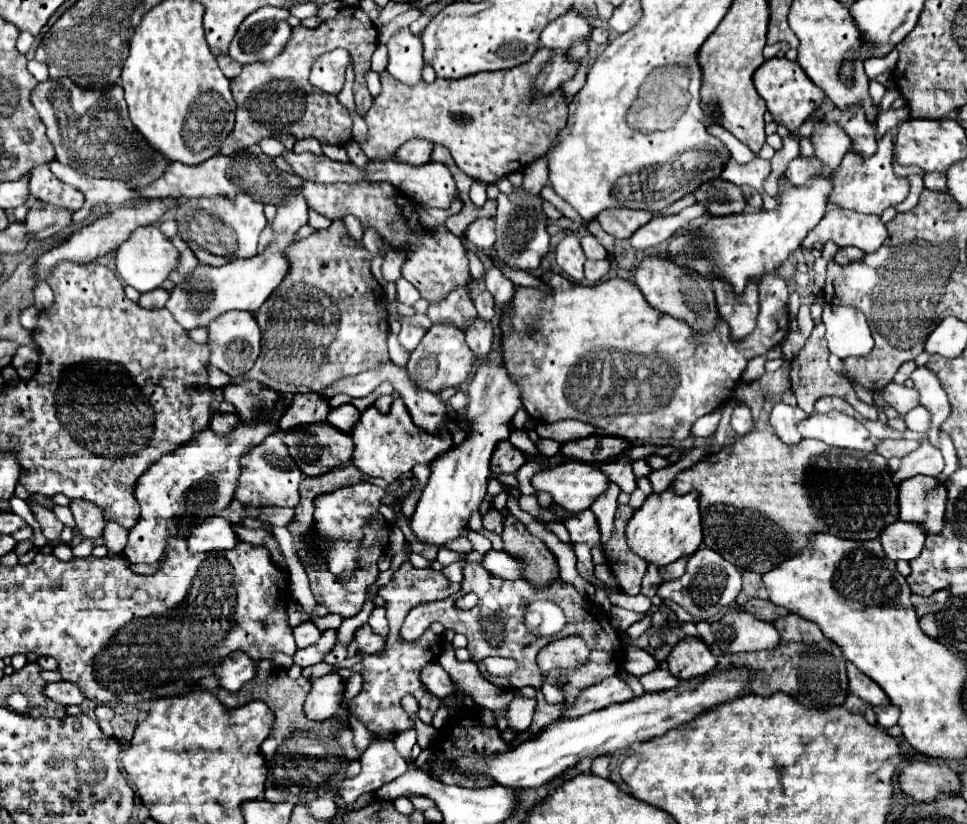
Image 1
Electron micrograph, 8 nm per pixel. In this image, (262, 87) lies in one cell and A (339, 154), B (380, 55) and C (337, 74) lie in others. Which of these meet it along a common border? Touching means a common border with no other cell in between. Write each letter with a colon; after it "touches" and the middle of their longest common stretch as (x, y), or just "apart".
A: touches (333, 144)
B: touches (371, 55)
C: touches (313, 64)

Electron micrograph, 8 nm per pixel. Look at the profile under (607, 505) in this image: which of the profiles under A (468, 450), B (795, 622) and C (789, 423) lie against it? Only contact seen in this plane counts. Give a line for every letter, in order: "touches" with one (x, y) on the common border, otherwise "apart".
A: apart
B: apart
C: apart

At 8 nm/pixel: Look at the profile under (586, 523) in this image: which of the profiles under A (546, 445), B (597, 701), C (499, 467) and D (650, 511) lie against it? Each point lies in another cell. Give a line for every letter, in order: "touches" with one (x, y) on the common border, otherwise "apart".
A: apart
B: apart
C: apart
D: apart

